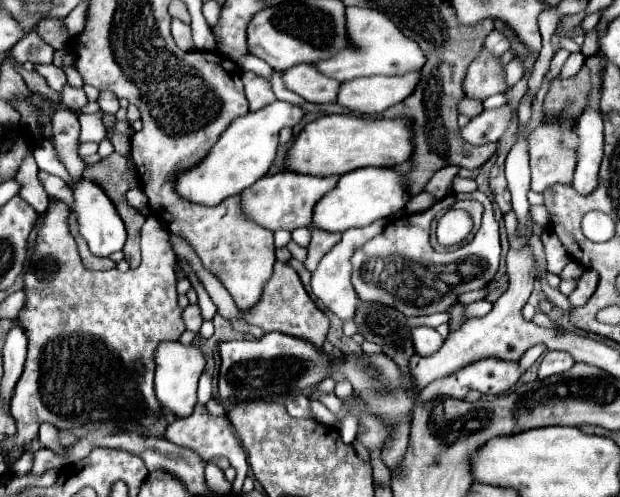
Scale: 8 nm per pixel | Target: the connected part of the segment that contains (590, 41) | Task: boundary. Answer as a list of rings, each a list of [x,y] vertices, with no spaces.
[[[596,28],[586,33],[581,51],[584,54],[584,56],[588,57],[597,52],[598,50],[597,40],[598,38],[596,35]]]

